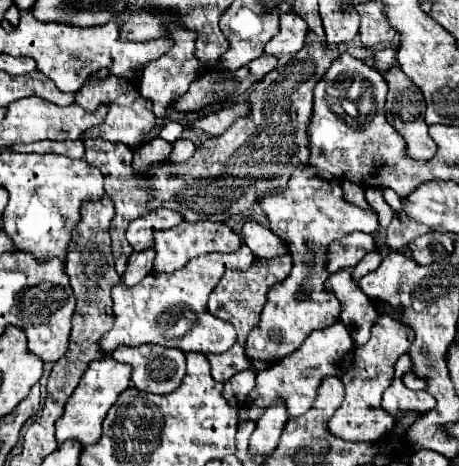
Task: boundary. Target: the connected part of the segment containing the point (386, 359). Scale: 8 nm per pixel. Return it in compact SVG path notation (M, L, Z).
M381 314L377 318L377 324L371 328L371 338L361 348L355 348L353 362L347 368L347 372L341 376L345 384L345 400L337 408L337 412L329 418L329 432L335 436L341 436L349 442L377 442L381 436L387 436L393 428L393 418L381 408L381 394L385 388L393 382L393 366L399 356L407 354L409 346L413 342L413 330L405 324L399 324L399 320Z

